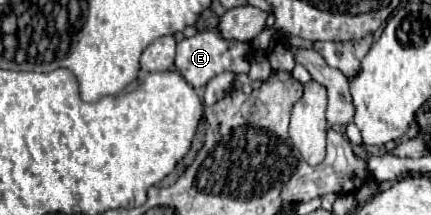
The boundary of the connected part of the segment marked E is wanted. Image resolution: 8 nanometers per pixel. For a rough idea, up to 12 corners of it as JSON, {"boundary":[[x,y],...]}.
{"boundary":[[218,29],[178,43],[176,69],[192,87],[248,73],[250,43]]}

